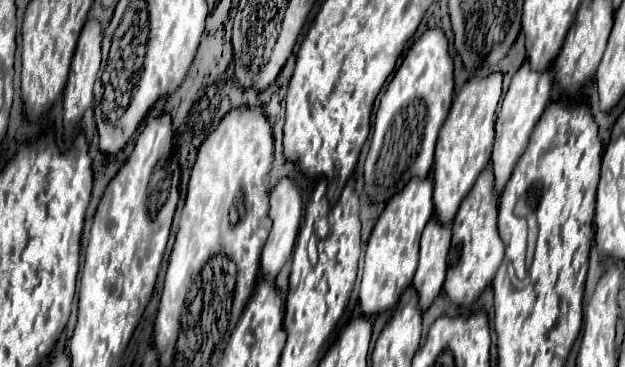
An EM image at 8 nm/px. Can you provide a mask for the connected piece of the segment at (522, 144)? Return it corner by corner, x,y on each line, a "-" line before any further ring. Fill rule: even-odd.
527,61
513,75
509,91
501,105
501,113
497,115
497,123
495,123
495,147
493,147
491,167
495,173
495,191
497,193
501,193
505,189
515,163
527,149
531,131
537,125
537,121
541,119
541,115
549,103
549,93
551,93
551,75
549,73
533,73

